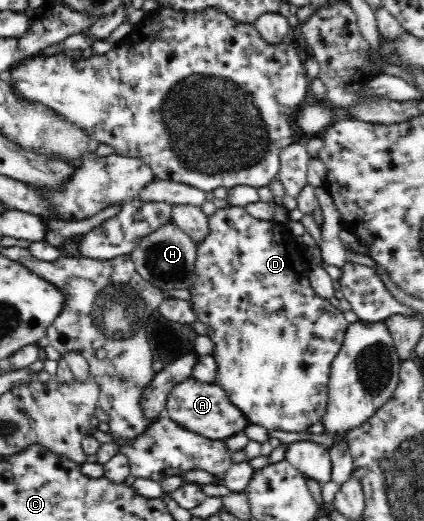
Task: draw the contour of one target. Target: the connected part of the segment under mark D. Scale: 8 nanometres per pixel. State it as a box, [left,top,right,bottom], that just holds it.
[190,207,349,432]

